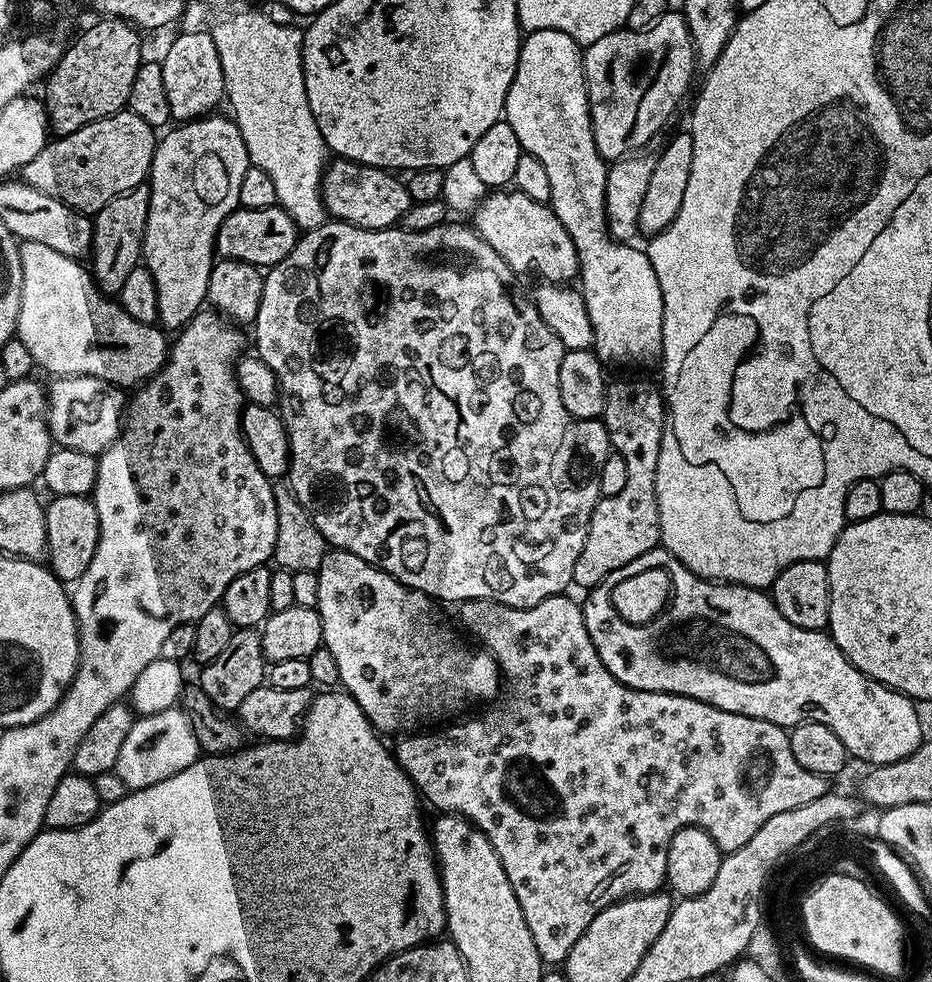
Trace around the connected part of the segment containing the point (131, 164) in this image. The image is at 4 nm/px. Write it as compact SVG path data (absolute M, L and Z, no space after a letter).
M127 110L115 112L113 116L82 126L82 130L74 130L74 134L49 139L44 148L38 150L38 154L34 154L34 158L30 158L28 165L22 169L22 178L30 186L66 202L66 206L70 206L75 212L95 214L102 210L102 206L106 206L106 202L118 198L118 194L147 181L148 173L152 171L157 139L154 129L142 122L138 114Z

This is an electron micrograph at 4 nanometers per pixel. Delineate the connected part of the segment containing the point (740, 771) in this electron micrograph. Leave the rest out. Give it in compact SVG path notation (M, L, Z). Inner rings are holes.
M568 594L551 596L532 608L511 608L493 600L466 600L459 608L461 622L484 643L481 645L498 662L502 673L502 691L495 702L485 707L488 709L481 716L465 724L452 722L423 734L405 735L401 739L404 741L395 745L394 755L405 774L416 785L417 793L426 800L428 796L429 802L440 808L436 810L464 816L475 828L486 834L502 862L502 870L506 870L506 878L510 878L510 886L514 886L514 898L518 898L518 906L522 906L522 914L526 914L526 926L530 926L534 946L538 946L538 954L545 965L563 965L568 958L568 951L574 942L578 942L578 938L582 938L586 926L590 926L596 915L611 904L627 900L630 896L658 892L665 887L668 843L678 830L706 830L706 834L710 834L710 838L714 838L720 847L721 853L727 854L746 846L746 842L750 842L750 838L754 838L758 829L769 818L774 818L774 814L782 814L782 810L794 810L794 806L806 806L806 802L814 802L814 798L822 798L830 790L829 777L819 776L798 766L798 758L794 758L794 750L790 750L789 733L780 725L718 710L694 698L665 692L647 692L628 688L618 682L618 678L606 670L602 658L596 653L594 642L586 630L583 607L579 603L575 604ZM720 748L748 748L748 756L740 756L740 764L736 764L736 756L732 756L732 760L724 760L724 768L720 768Z

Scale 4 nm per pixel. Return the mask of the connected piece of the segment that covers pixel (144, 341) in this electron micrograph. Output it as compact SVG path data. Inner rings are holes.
M42 242L21 243L20 261L22 306L16 323L16 336L26 342L26 350L30 350L37 369L45 368L52 372L53 377L93 376L132 390L159 372L166 363L170 344L167 339L164 341L165 333L156 324L143 324L138 322L138 318L130 318L120 303L100 291L91 271L81 261L66 258L66 254L58 254L58 250L42 246Z

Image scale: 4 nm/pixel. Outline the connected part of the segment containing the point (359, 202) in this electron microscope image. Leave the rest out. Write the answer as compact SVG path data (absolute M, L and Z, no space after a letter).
M353 160L333 161L325 167L322 181L324 207L329 217L355 224L357 228L391 228L407 217L414 201L408 196L408 185L403 179L395 180L391 171Z

